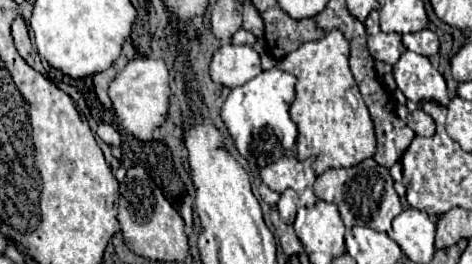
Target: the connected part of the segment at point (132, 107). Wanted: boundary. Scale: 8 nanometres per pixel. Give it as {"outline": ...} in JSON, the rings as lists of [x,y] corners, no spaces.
{"outline":[[[153,58],[131,60],[111,82],[109,96],[119,124],[137,140],[149,142],[153,138],[153,130],[163,126],[169,114],[169,72],[165,62]]]}

